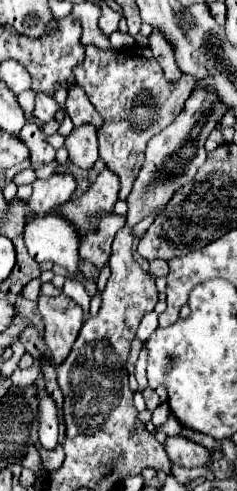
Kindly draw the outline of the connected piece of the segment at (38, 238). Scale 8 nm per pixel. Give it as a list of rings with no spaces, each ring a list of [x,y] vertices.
[[[30,214],[24,226],[24,240],[36,262],[50,260],[66,268],[72,276],[86,280],[80,270],[82,236],[64,216],[50,214],[48,218],[38,218],[36,214]]]

